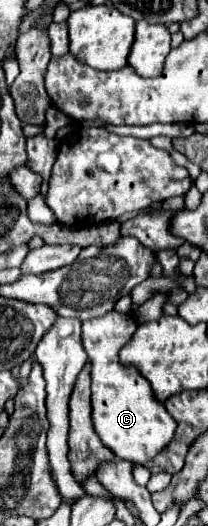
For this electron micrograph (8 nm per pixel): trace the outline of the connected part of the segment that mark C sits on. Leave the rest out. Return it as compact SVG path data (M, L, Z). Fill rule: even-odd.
M110 311L98 319L82 323L82 347L92 365L92 421L100 441L116 455L128 461L144 463L168 445L174 435L176 421L166 413L166 407L154 397L152 387L134 365L122 365L118 351L130 341L136 331L136 321L130 315Z

